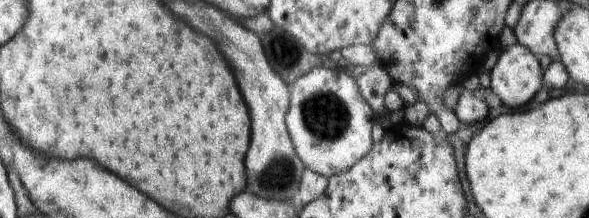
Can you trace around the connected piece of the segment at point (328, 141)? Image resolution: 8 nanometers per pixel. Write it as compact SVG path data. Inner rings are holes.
M315 68L302 75L289 91L289 109L286 113L286 127L294 150L304 167L316 171L330 180L334 175L349 171L372 149L372 127L378 122L374 117L375 109L368 104L366 97L359 91L354 77L343 71Z

